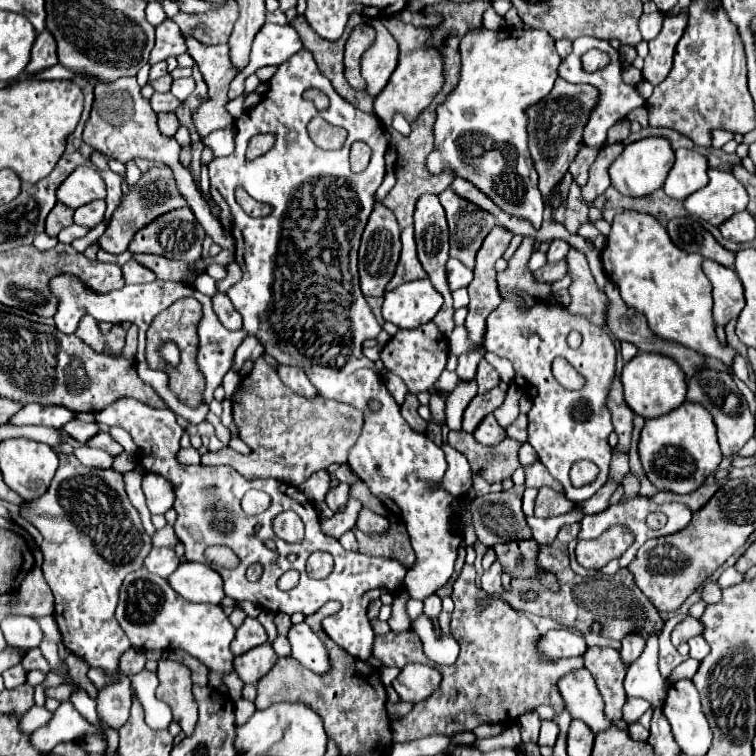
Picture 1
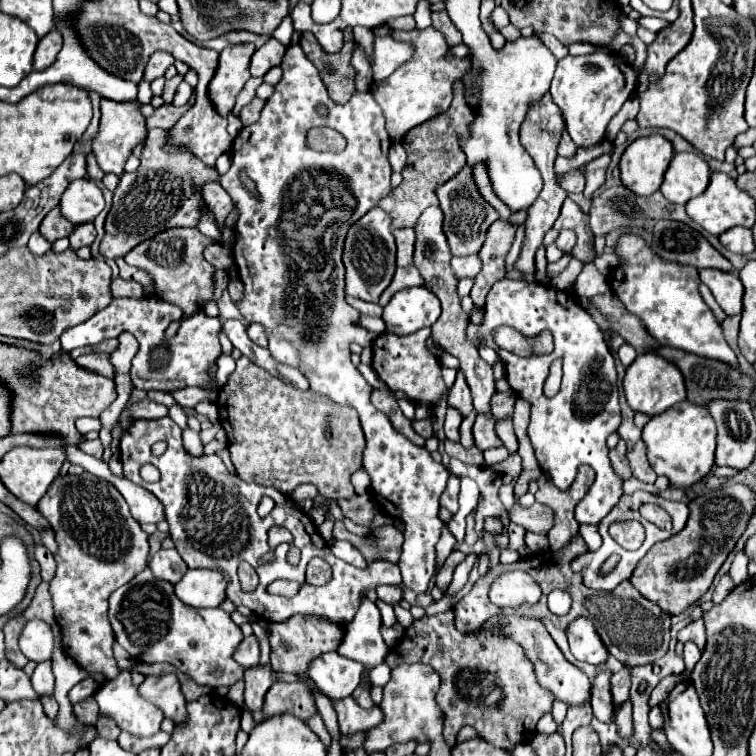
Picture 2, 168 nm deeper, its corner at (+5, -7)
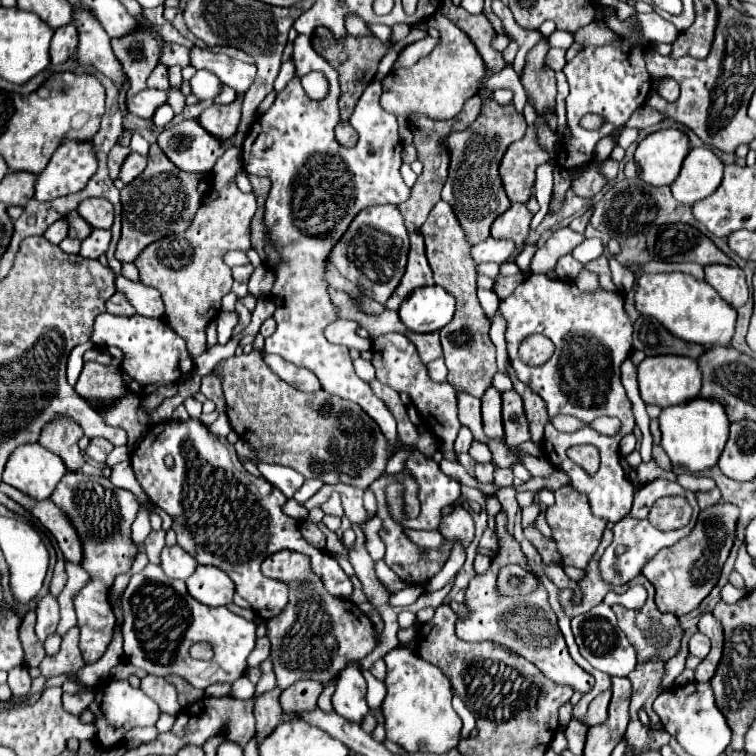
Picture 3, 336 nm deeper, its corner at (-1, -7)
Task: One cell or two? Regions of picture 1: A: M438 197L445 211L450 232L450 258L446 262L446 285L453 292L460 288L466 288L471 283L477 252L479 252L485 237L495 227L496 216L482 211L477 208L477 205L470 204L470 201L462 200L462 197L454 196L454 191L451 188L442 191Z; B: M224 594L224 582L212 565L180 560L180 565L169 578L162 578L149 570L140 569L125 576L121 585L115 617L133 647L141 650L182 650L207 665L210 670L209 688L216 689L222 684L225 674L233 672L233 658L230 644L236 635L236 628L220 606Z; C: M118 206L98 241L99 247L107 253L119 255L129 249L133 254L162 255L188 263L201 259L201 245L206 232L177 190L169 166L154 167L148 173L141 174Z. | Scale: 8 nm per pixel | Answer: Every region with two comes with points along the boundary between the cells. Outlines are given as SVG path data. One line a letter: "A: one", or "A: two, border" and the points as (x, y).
A: two, border (450, 258), (456, 258), (472, 271)
B: two, border (167, 578), (168, 584), (187, 600), (219, 604)
C: two, border (187, 206), (172, 208), (153, 218), (131, 237), (128, 242), (128, 248)

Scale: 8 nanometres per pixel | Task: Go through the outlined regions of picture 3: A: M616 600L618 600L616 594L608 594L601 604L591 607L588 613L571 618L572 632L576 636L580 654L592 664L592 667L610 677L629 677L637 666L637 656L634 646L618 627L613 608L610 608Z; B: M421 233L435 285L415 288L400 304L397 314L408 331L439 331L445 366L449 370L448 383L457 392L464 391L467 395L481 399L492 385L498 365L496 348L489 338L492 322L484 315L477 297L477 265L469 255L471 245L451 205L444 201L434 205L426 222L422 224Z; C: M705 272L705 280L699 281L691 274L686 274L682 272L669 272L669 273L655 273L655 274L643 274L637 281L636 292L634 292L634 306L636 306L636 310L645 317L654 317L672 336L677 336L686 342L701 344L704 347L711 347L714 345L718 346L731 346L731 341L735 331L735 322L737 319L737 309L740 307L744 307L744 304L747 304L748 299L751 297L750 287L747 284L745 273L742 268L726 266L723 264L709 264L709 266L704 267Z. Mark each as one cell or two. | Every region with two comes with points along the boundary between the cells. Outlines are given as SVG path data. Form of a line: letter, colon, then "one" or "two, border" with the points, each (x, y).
A: one
B: two, border (435, 285), (443, 287), (455, 300), (452, 318), (438, 330)
C: two, border (704, 281), (720, 296), (736, 309)

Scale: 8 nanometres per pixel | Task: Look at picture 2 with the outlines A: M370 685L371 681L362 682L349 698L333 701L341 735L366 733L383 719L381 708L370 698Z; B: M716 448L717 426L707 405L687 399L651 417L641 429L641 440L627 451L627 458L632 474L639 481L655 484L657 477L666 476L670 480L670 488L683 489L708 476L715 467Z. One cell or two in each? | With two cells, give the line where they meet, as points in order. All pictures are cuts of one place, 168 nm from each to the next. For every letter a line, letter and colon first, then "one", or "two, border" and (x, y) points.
A: two, border (353, 696), (353, 699), (361, 707), (369, 709), (375, 706)
B: two, border (642, 438), (646, 446), (647, 460), (657, 476)

